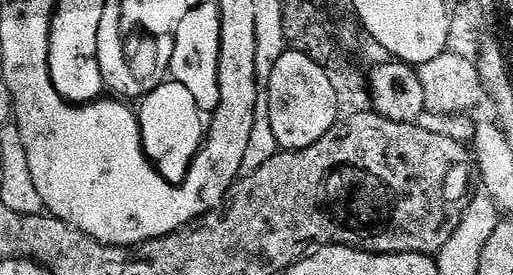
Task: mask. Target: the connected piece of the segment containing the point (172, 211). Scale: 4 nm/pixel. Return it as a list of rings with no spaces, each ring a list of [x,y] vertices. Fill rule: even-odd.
[[[118,99],[88,101],[85,107],[75,107],[68,101],[61,114],[35,115],[30,120],[34,130],[25,130],[22,143],[30,161],[34,184],[42,195],[47,214],[112,247],[129,249],[139,243],[147,244],[179,230],[182,221],[190,225],[188,217],[196,211],[192,199],[184,191],[173,190],[159,174],[147,153],[142,149],[139,110],[131,102]]]

